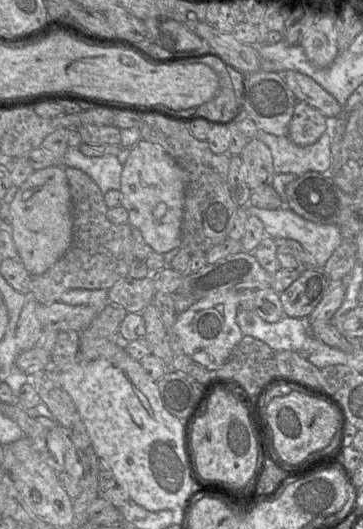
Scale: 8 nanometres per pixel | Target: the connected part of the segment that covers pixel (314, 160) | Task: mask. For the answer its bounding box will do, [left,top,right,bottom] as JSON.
[256,120,332,175]

